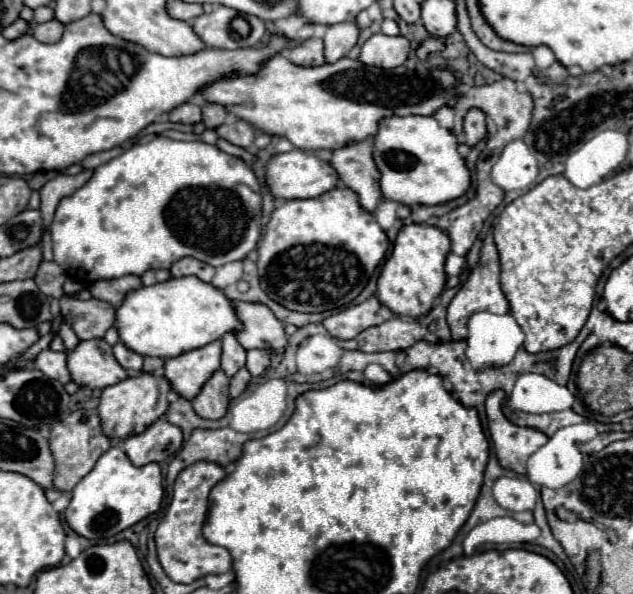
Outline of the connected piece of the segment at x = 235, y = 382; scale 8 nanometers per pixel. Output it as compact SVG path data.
M245 367L239 369L239 373L235 373L231 377L231 397L239 397L245 391L249 381L251 381L251 373Z

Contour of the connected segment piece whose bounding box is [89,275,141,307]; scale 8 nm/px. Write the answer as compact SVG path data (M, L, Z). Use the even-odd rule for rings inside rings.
M125 275L119 279L109 279L109 281L95 281L89 285L89 291L93 293L93 297L111 303L113 307L119 307L125 293L131 289L139 289L141 287L141 277L137 275Z

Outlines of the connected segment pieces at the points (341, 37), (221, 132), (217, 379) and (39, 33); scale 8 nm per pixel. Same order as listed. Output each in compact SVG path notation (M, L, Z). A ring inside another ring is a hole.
M355 21L343 25L331 25L323 37L327 63L335 63L341 57L345 57L357 43L357 39L359 39L359 27Z
M233 121L233 123L227 123L227 125L221 125L217 129L217 135L237 147L243 147L243 149L251 149L253 145L253 139L255 139L255 131L249 123L245 121Z
M221 369L215 371L191 403L199 417L221 419L229 405L229 377Z
M55 19L37 25L33 31L33 37L41 43L55 43L61 39L61 35L63 35L63 25L59 25L59 21Z

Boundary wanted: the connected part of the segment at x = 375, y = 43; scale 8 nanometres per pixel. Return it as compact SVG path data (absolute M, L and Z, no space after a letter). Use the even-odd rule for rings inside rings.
M375 33L361 47L359 61L381 69L393 69L405 63L407 53L409 53L409 41L405 37L401 35L387 37L383 33Z

